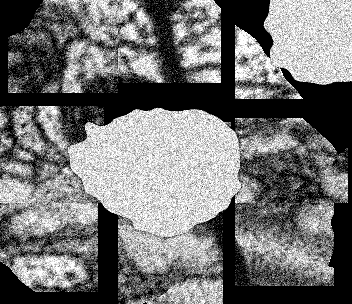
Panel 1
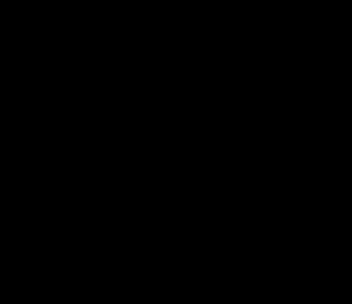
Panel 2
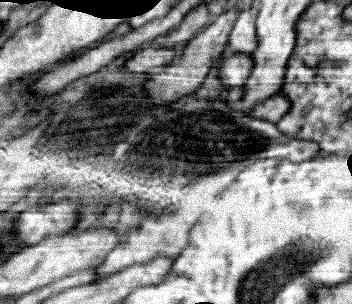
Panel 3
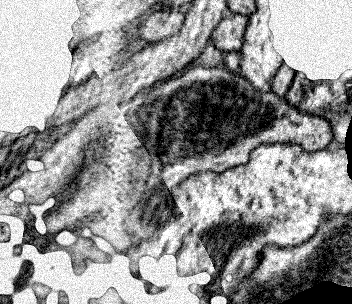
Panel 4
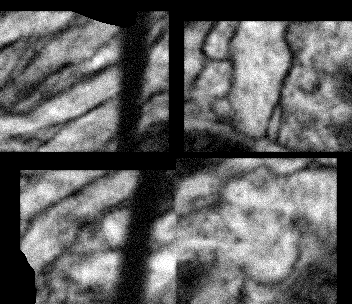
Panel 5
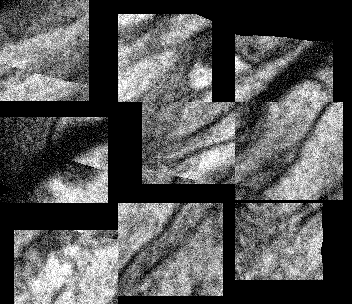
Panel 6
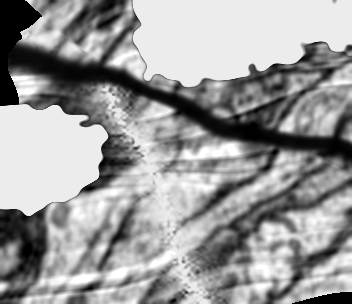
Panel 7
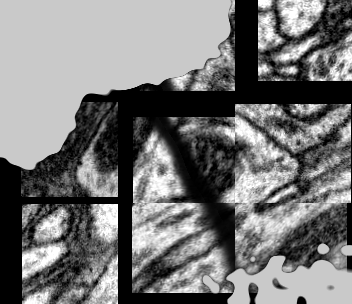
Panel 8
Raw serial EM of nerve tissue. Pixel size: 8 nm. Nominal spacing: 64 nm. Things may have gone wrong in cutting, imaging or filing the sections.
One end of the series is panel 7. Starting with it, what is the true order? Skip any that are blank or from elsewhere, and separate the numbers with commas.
7, 6, 8, 1, 3, 4, 5

